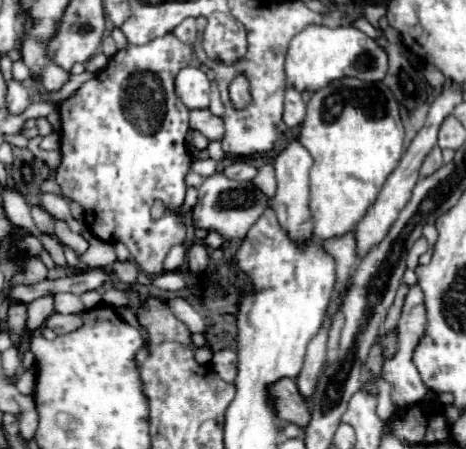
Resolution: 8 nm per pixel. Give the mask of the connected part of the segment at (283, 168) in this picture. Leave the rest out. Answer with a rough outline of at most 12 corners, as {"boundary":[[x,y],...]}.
{"boundary":[[293,139],[275,157],[269,201],[297,241],[313,235],[309,151]]}

